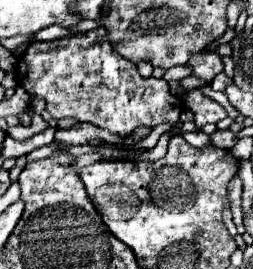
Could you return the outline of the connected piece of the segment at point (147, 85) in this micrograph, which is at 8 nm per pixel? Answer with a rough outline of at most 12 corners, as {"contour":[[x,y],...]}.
{"contour":[[100,27],[34,41],[16,75],[54,119],[122,139],[182,99]]}

